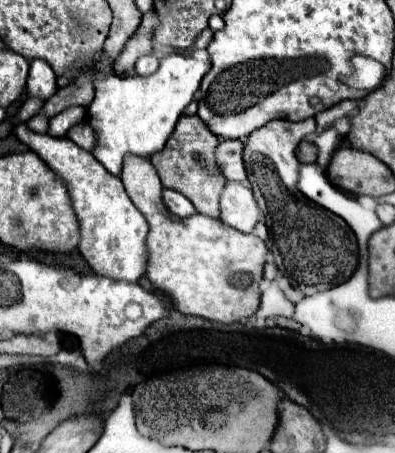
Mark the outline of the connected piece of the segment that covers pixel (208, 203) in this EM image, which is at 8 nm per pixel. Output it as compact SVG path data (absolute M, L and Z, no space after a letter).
M183 114L163 150L153 154L151 158L163 186L179 190L193 202L197 212L211 218L219 218L219 198L225 188L225 176L215 164L215 148L219 146L219 142L221 142L219 136L215 136L197 114L193 116Z

